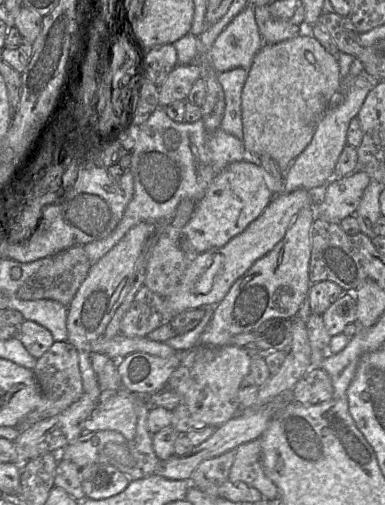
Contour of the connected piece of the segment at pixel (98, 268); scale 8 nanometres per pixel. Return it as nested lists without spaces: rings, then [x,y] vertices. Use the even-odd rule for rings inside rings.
[[[141,222],[132,227],[107,254],[90,267],[87,277],[67,308],[67,341],[78,351],[83,391],[94,401],[99,399],[101,389],[92,368],[90,345],[104,334],[109,322],[128,294],[136,262],[145,241],[153,233],[157,232],[152,223]]]

